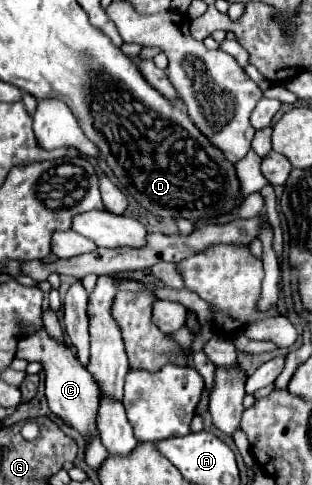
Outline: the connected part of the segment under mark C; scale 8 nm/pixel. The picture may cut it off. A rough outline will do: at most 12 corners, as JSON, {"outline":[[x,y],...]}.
{"outline":[[47,332],[19,340],[41,362],[49,408],[89,446],[99,436],[99,388]]}

